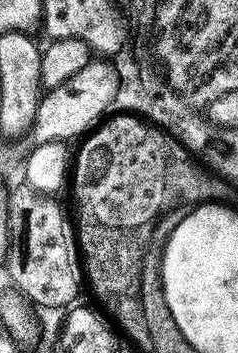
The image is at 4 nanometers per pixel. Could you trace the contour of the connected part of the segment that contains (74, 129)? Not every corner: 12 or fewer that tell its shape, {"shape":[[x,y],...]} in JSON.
{"shape":[[90,60],[69,93],[48,92],[31,130],[36,144],[84,136],[119,89]]}

